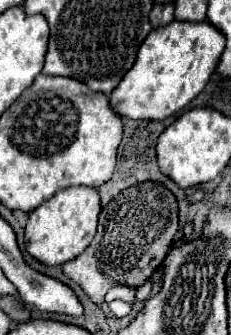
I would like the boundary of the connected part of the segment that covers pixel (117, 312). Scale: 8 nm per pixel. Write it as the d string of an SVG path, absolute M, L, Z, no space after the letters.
M114 300L114 302L110 302L108 306L110 306L110 312L112 312L114 316L118 316L118 318L128 316L128 314L130 314L130 310L132 310L132 304L122 302L122 300Z

